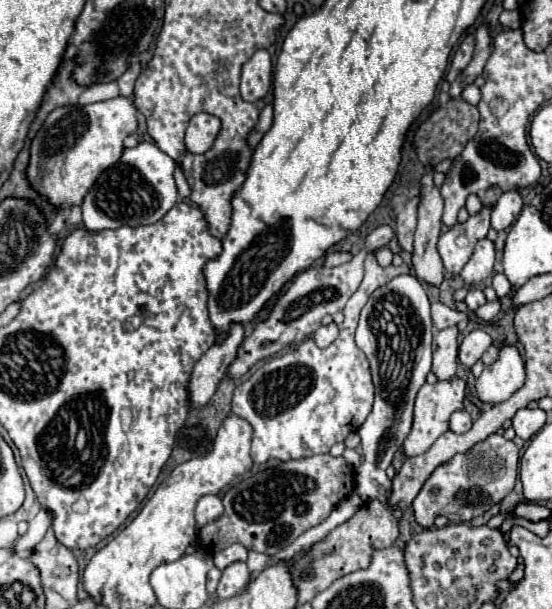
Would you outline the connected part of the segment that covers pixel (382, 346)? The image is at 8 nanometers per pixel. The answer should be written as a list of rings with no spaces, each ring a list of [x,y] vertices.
[[[398,275],[390,283],[378,287],[364,305],[360,313],[360,321],[356,327],[356,345],[364,351],[368,363],[370,363],[370,373],[372,373],[372,383],[374,383],[374,407],[362,427],[358,429],[358,435],[362,437],[362,453],[364,461],[356,469],[356,493],[360,495],[362,501],[372,501],[378,499],[382,501],[388,509],[390,503],[390,491],[392,491],[392,481],[386,475],[386,469],[392,465],[394,455],[402,449],[402,443],[406,435],[410,433],[412,427],[412,411],[414,411],[414,399],[418,389],[424,385],[426,375],[432,365],[432,317],[430,317],[430,301],[426,297],[426,291],[418,277],[414,275]]]

